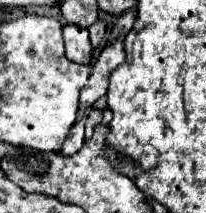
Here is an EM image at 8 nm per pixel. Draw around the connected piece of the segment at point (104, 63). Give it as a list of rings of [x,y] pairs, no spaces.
[[[123,38],[119,40],[113,40],[109,42],[97,62],[93,64],[93,70],[91,70],[91,78],[89,78],[89,84],[83,88],[81,92],[81,100],[79,100],[79,118],[85,116],[85,112],[93,106],[93,102],[101,96],[107,94],[107,84],[109,84],[109,76],[111,72],[125,60],[125,50],[123,50]]]

